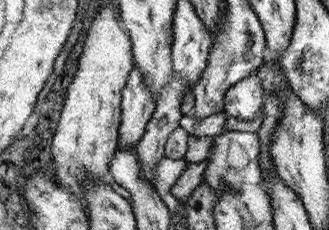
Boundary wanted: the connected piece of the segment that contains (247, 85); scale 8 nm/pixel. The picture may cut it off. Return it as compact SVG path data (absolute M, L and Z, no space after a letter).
M255 72L247 78L235 83L225 93L225 107L223 111L239 120L250 121L256 119L256 113L264 103L266 91L263 88L262 80Z

